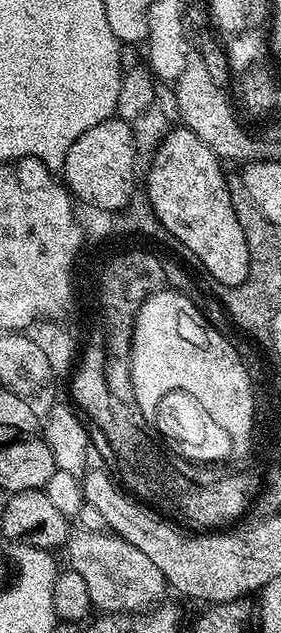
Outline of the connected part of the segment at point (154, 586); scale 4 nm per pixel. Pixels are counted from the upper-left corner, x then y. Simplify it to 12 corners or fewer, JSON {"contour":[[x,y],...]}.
{"contour":[[109,531],[71,535],[69,567],[99,613],[167,599],[164,574]]}

